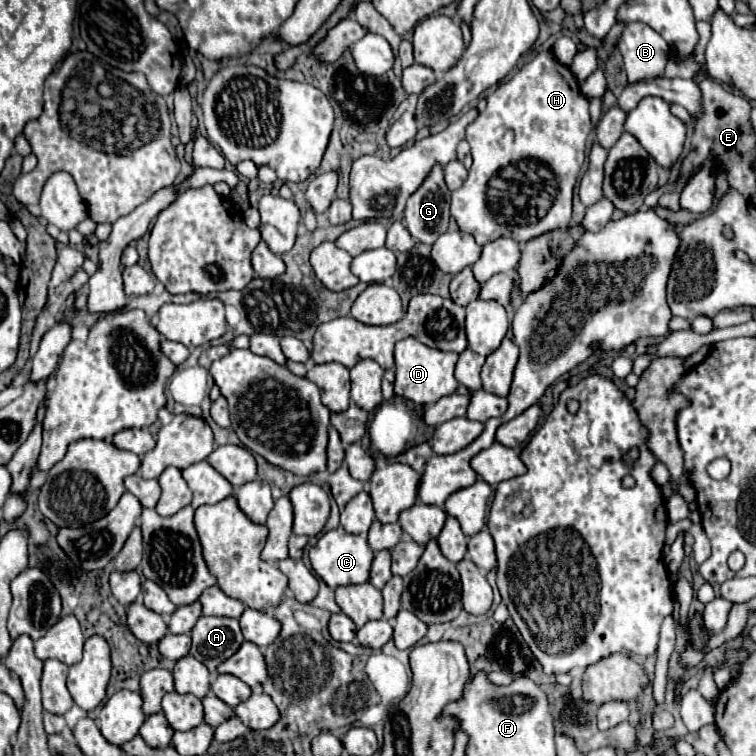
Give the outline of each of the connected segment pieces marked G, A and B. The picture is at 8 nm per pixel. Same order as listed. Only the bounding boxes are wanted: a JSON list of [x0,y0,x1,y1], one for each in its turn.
[[403,165,451,245],[191,617,243,671],[619,23,669,83]]

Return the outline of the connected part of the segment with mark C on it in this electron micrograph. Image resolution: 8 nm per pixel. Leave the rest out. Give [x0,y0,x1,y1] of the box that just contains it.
[309,527,373,589]

